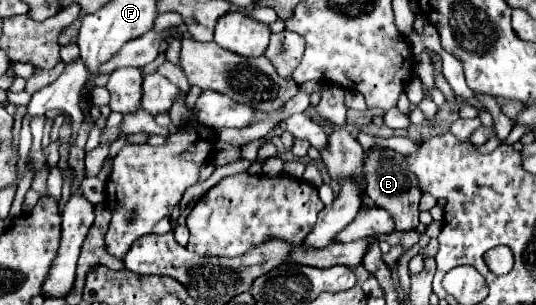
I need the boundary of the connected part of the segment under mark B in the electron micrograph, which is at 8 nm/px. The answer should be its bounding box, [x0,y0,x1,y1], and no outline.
[364,148,422,232]

